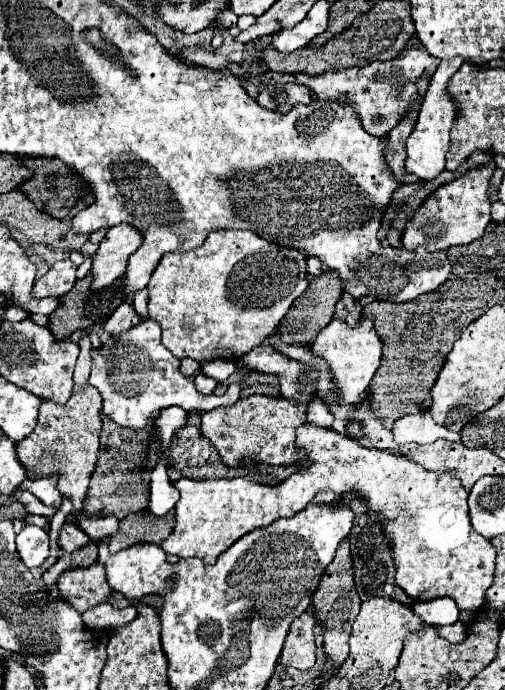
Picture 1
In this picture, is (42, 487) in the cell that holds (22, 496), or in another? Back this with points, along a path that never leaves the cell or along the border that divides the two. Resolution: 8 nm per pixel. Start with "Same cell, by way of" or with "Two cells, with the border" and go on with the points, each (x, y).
Two cells, with the border (17, 489), (32, 492), (35, 496), (37, 496), (39, 500), (42, 500), (42, 503), (48, 505), (54, 504), (58, 507)

